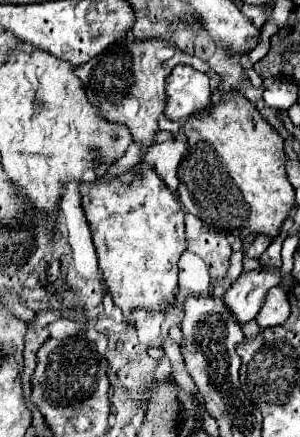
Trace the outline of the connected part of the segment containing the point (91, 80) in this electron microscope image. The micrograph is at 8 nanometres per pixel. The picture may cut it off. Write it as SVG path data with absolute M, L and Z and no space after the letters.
M148 38L148 40L120 40L112 44L102 56L78 66L74 74L82 80L88 100L96 104L98 114L108 122L124 124L130 132L134 142L140 146L140 160L146 156L148 148L154 144L158 134L158 118L166 110L166 78L170 76L176 64L185 63L201 72L210 69L207 62L196 56L180 52L172 42L162 38Z

